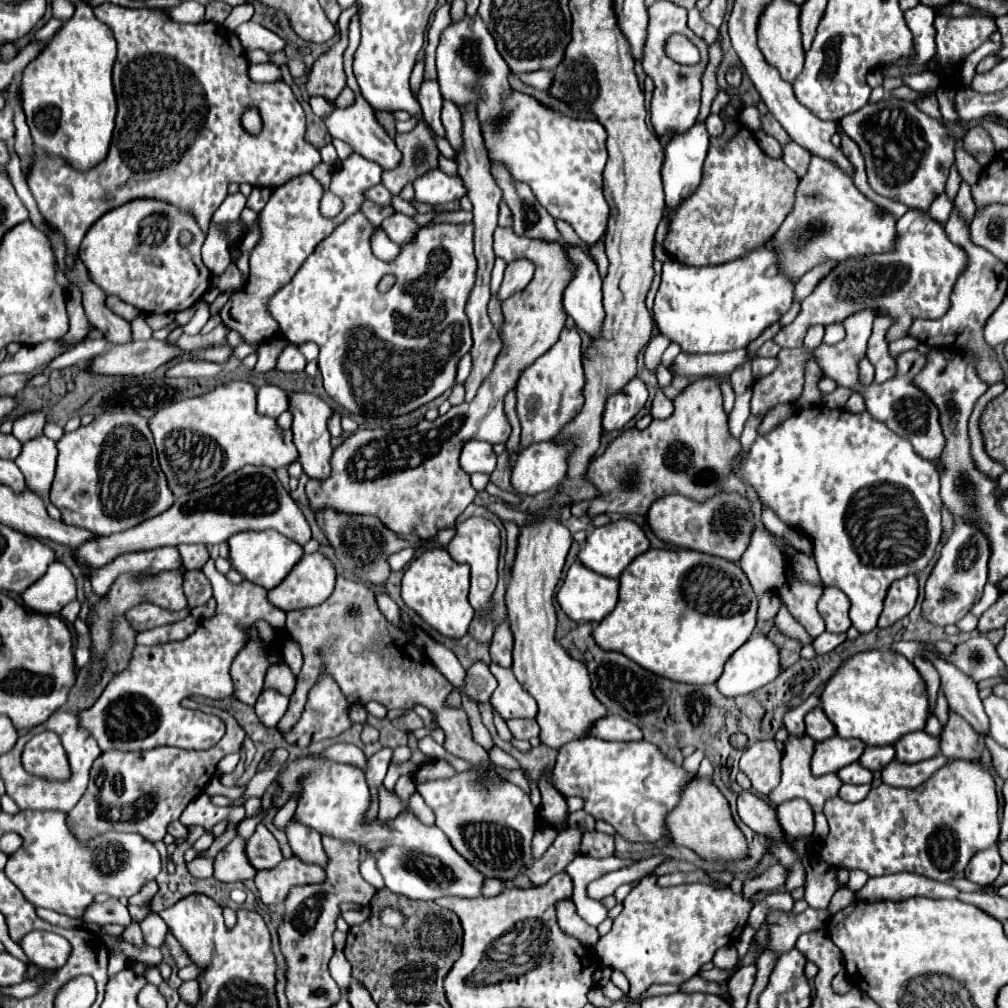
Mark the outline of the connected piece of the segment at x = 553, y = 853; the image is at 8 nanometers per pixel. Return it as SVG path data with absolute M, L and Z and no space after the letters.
M568 827L562 833L558 833L558 837L546 849L546 853L540 859L536 859L532 865L528 865L526 875L530 877L530 881L534 885L542 885L554 873L564 871L564 867L578 855L580 835L582 833L578 829L574 829L574 827Z

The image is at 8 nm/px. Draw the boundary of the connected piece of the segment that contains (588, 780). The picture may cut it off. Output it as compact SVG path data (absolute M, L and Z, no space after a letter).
M586 737L570 741L558 753L554 767L554 785L562 795L578 795L584 799L584 811L590 813L596 821L610 823L620 837L630 843L654 843L666 835L666 817L678 805L682 789L694 781L698 773L686 771L682 765L666 759L666 755L648 741L630 741L630 743L610 743L598 737Z

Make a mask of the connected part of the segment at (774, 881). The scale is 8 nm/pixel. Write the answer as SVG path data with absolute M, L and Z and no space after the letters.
M772 865L764 875L748 879L744 883L744 895L738 897L726 889L714 889L710 885L676 885L676 887L658 887L656 875L644 877L638 887L634 887L624 899L624 909L612 925L612 931L592 947L592 953L598 955L598 963L604 967L618 969L630 981L630 995L638 997L654 983L674 983L682 985L694 977L700 967L712 961L714 953L732 943L740 933L752 909L748 897L756 891L776 889L786 885L788 869L782 865Z

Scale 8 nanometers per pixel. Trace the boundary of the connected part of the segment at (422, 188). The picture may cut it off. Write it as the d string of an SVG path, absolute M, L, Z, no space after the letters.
M430 169L422 177L414 181L416 199L430 203L430 205L444 205L466 195L466 187L462 177L446 175L440 169Z

